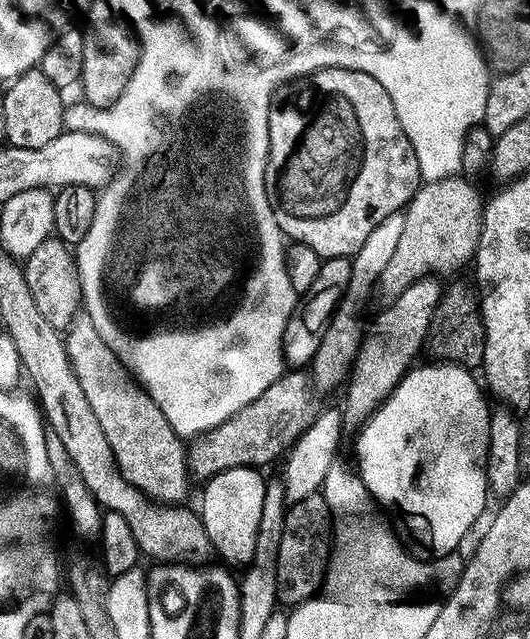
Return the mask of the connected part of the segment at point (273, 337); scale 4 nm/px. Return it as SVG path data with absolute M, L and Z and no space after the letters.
M108 232L95 242L92 236L84 239L75 247L74 261L76 271L80 273L80 293L83 309L94 320L94 328L98 328L98 336L106 340L106 344L120 355L121 359L138 375L148 395L162 408L166 420L170 420L170 428L185 440L192 440L197 435L230 420L240 410L246 408L254 400L258 400L262 392L274 384L285 373L284 361L284 329L290 320L293 310L298 305L298 295L290 285L290 276L286 276L286 264L280 266L280 252L285 246L276 246L272 238L264 242L264 266L260 267L260 282L246 282L236 308L236 318L228 322L228 326L219 326L217 330L207 330L204 334L176 334L173 338L152 338L152 342L128 342L112 330L113 311L107 310L100 303L99 281L102 278L102 259L104 249L112 245L113 235Z

